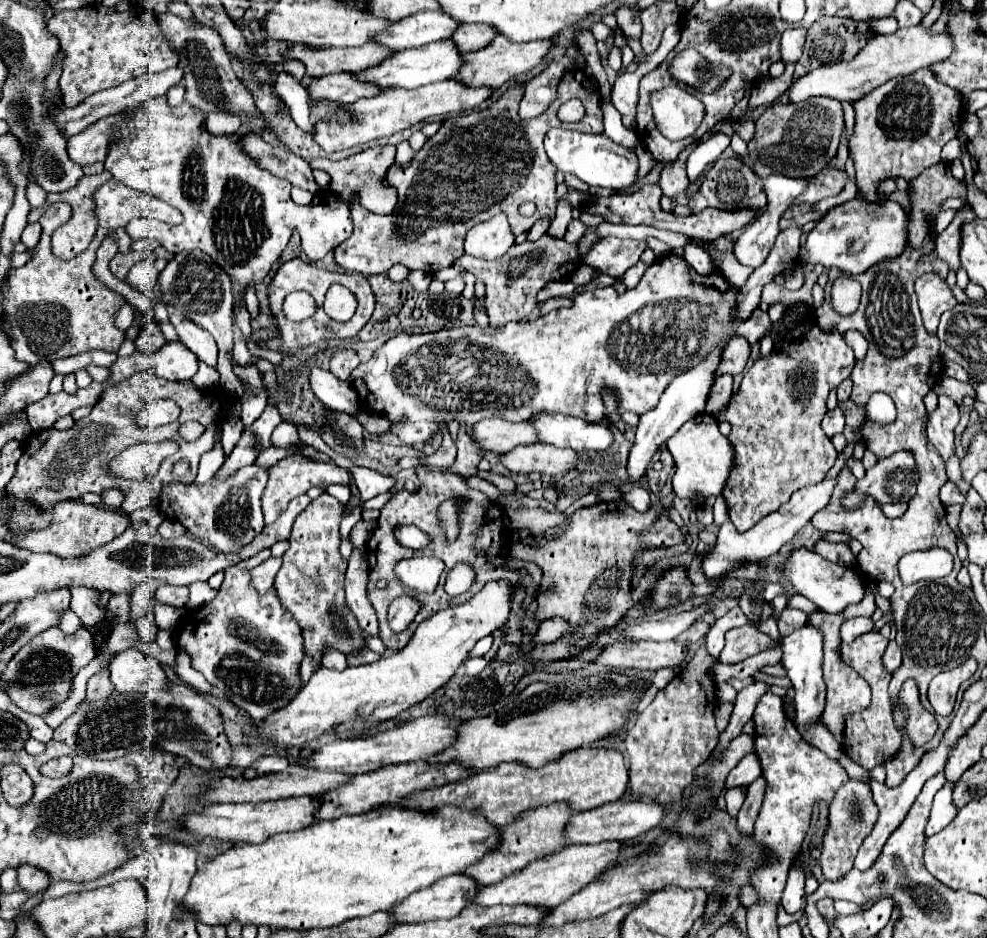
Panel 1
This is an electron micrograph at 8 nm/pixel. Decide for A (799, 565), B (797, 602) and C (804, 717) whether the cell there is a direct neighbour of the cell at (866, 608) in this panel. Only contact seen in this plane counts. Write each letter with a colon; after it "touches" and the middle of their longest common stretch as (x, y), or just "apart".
A: touches (844, 608)
B: touches (812, 611)
C: touches (821, 666)

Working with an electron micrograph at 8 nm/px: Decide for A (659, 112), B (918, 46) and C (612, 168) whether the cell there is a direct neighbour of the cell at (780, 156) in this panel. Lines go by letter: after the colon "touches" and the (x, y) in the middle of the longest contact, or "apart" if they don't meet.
A: apart
B: touches (816, 96)
C: apart

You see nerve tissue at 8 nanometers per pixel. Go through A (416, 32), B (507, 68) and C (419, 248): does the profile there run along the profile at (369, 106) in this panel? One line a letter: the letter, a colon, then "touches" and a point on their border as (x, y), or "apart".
A: apart
B: touches (473, 84)
C: touches (459, 113)

